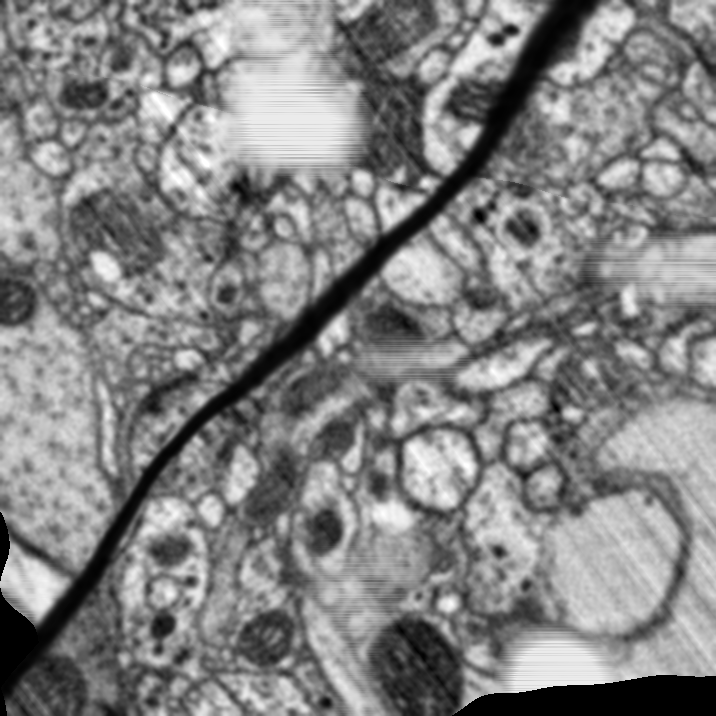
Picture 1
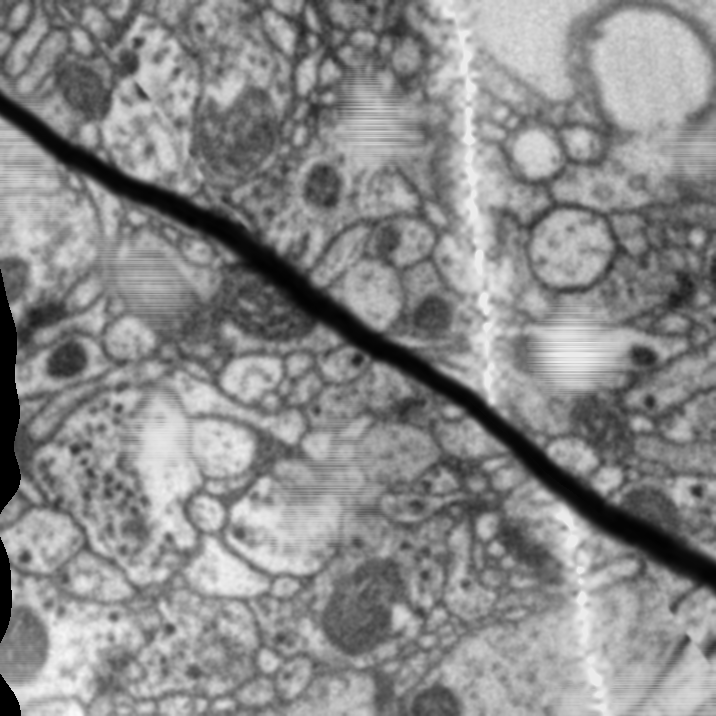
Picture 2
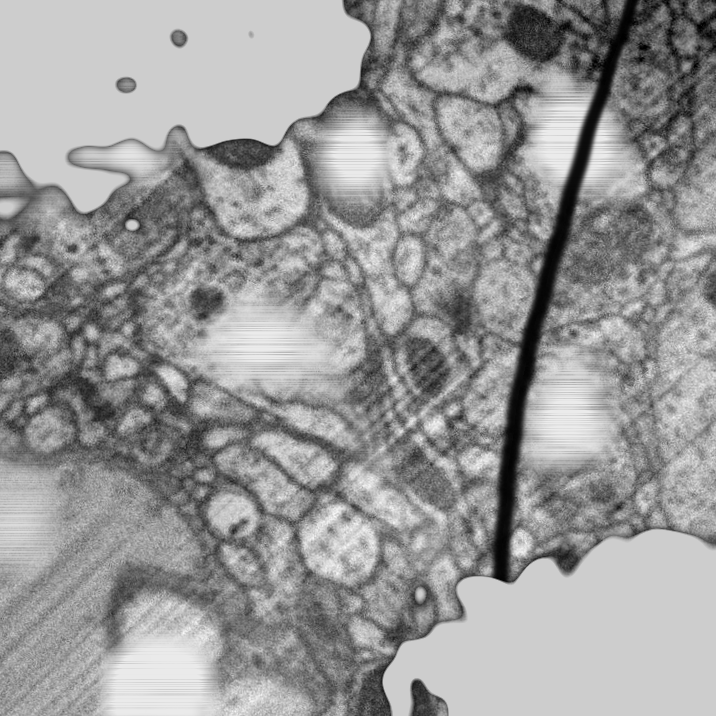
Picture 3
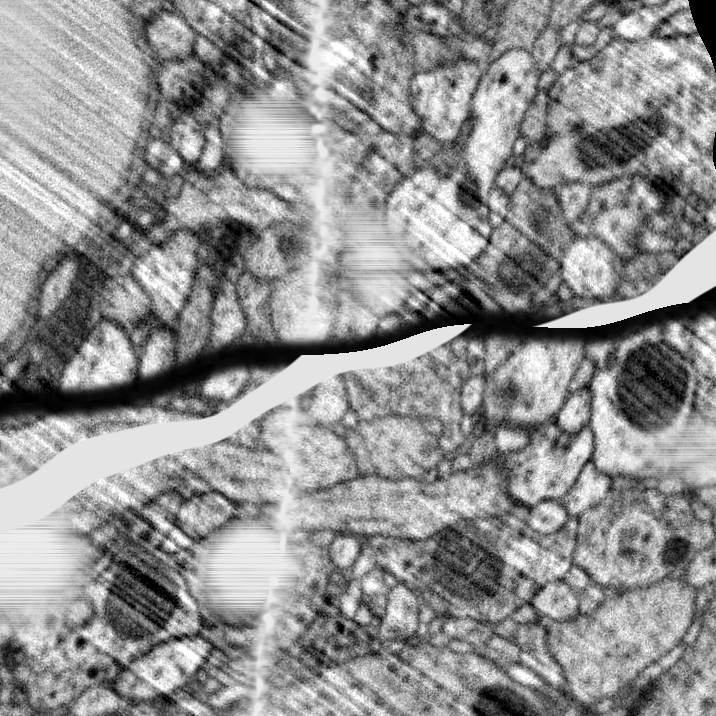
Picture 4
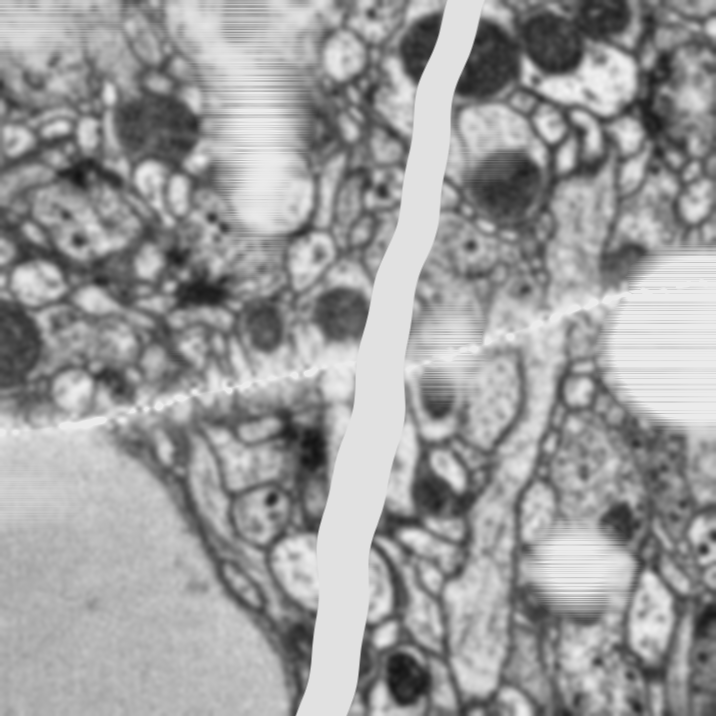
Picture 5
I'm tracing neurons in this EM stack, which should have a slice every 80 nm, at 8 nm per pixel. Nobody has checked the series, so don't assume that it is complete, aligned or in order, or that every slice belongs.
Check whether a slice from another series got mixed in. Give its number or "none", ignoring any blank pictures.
none

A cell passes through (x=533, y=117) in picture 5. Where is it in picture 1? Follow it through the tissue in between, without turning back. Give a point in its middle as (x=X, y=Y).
(x=184, y=68)

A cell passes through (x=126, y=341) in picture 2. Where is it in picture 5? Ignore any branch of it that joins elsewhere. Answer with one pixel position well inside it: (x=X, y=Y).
(x=344, y=59)

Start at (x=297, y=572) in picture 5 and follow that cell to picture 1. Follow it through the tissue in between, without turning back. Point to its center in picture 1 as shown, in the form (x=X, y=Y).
(x=439, y=466)

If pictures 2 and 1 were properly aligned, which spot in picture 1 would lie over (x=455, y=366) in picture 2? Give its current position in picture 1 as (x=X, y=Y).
(x=338, y=349)

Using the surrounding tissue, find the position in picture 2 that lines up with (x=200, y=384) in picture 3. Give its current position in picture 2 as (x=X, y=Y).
(x=406, y=162)

